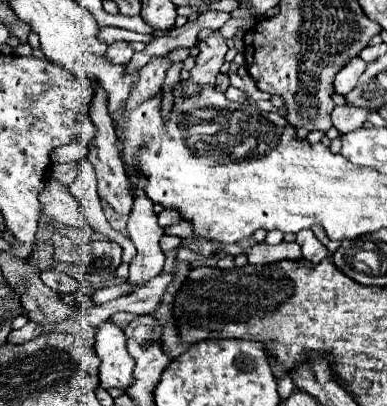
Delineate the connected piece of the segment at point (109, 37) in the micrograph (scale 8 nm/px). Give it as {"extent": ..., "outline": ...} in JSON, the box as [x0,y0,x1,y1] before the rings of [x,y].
{"extent":[98,27,156,44],"outline":[[[100,27],[98,39],[104,43],[112,44],[116,41],[149,43],[156,37],[153,34],[139,34],[116,27]]]}

